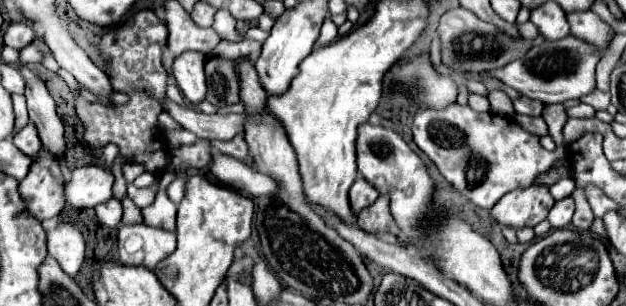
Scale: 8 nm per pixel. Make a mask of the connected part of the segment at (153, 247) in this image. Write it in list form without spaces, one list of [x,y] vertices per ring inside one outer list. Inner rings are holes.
[[[145,223],[119,227],[117,257],[121,265],[143,265],[155,269],[175,249],[175,233],[149,227]]]

